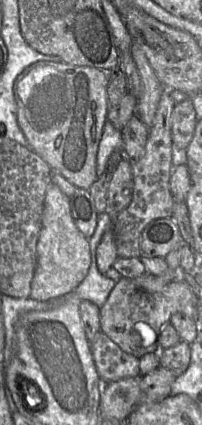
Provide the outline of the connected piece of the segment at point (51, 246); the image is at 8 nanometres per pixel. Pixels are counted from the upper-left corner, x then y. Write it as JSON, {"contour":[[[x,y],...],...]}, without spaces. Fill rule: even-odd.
{"contour":[[[54,183],[46,190],[42,224],[36,252],[37,266],[31,282],[31,299],[37,301],[59,300],[73,292],[86,277],[91,264],[89,240],[75,225],[66,196]]]}

